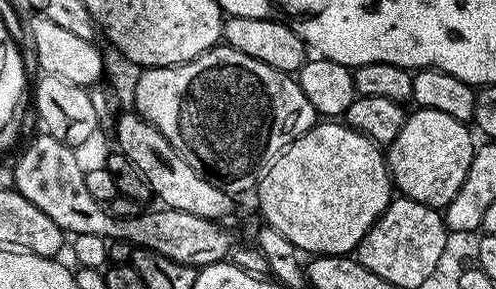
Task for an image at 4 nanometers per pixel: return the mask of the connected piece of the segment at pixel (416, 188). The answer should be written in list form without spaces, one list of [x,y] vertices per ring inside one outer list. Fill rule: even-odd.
[[[417,108],[415,112],[405,116],[398,139],[387,146],[388,171],[392,175],[393,186],[403,196],[428,205],[431,209],[443,210],[450,199],[458,195],[458,187],[462,187],[462,179],[466,179],[466,171],[470,171],[473,130],[463,121],[442,115],[442,111]]]

